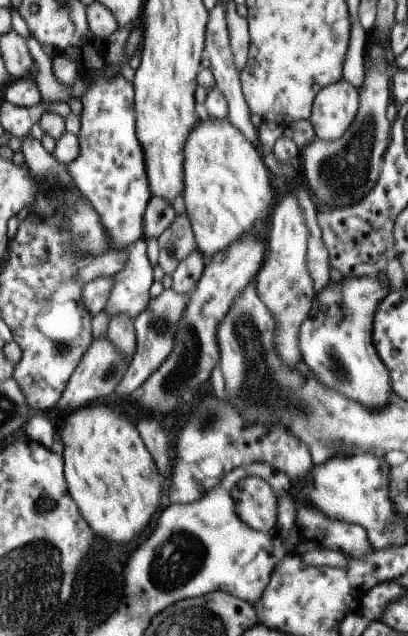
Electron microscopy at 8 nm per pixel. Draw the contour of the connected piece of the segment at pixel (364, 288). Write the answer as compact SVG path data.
M344 277L341 283L330 281L311 301L310 312L299 329L297 345L301 360L315 373L315 379L339 395L359 401L365 409L379 411L391 395L388 372L379 361L371 343L371 325L379 301L390 293L387 279L379 277Z

